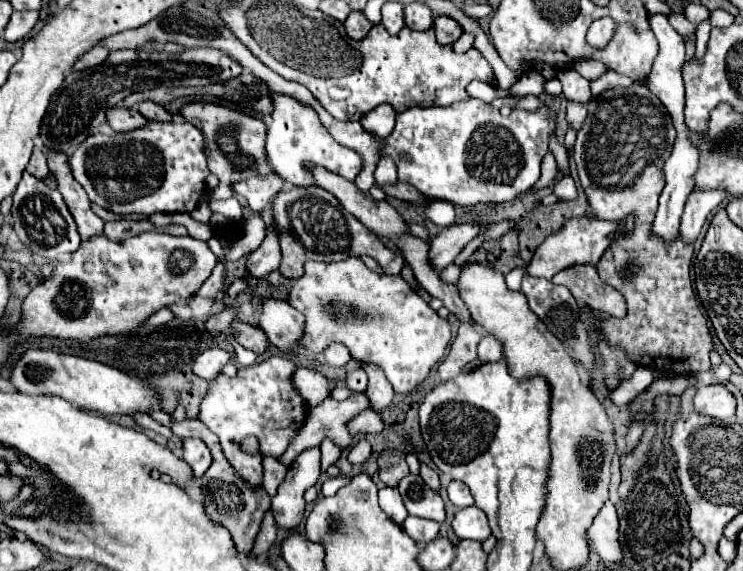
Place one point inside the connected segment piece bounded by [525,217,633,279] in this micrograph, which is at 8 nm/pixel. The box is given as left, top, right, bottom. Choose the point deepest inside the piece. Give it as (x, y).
(582, 240)

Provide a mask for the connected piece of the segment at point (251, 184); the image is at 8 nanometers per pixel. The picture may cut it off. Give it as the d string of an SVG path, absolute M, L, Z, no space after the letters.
M267 175L267 177L251 177L245 181L237 181L231 185L231 189L243 195L253 211L261 211L283 189L283 183L285 181L279 175Z

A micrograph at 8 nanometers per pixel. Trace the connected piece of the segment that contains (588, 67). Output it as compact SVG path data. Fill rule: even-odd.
M581 59L575 63L575 71L579 71L589 81L597 79L605 69L607 69L607 65L603 65L601 61L595 61L595 59Z

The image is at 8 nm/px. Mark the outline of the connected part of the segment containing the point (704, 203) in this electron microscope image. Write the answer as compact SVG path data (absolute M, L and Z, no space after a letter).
M711 189L711 191L691 191L691 195L687 197L683 215L681 215L681 235L683 241L695 241L699 237L699 231L707 219L707 215L717 209L723 199L725 199L725 191L723 189Z

